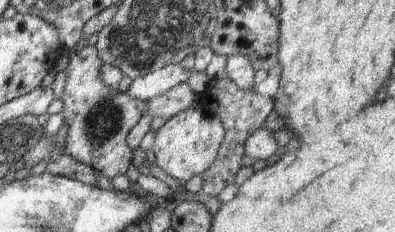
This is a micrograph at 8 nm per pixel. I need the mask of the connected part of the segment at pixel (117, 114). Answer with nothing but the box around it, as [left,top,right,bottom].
[61,46,147,180]

